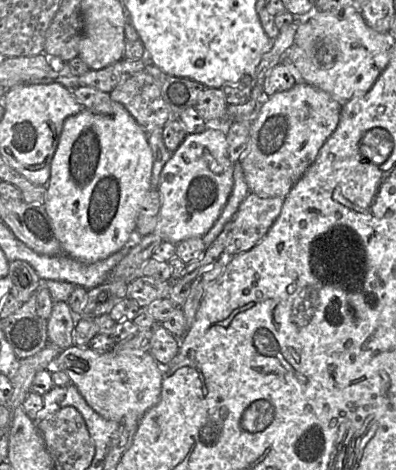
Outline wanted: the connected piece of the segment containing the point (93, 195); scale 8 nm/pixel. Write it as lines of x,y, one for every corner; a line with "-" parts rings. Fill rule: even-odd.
109,100
67,117
51,161
44,202
63,253
83,263
95,263
121,250
136,230
140,206
151,190
153,164
148,135
120,103

